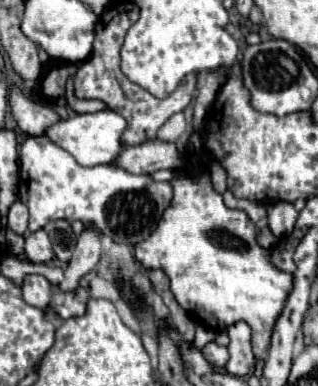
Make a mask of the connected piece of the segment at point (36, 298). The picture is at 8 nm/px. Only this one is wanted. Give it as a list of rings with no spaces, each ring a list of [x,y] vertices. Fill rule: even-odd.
[[[29,274],[23,280],[23,300],[35,308],[47,308],[51,300],[51,282],[45,276]]]

